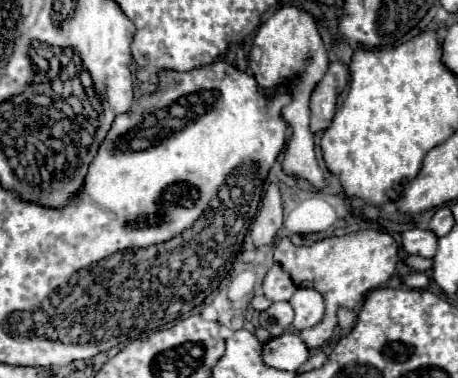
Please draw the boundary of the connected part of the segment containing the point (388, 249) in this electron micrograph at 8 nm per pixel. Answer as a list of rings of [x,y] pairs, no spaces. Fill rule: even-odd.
[[[354,231],[342,237],[334,235],[316,241],[310,247],[306,245],[296,247],[290,243],[288,237],[284,237],[276,245],[274,259],[278,263],[284,263],[284,267],[288,267],[288,275],[292,275],[296,287],[312,287],[320,291],[326,299],[328,315],[316,327],[298,333],[306,347],[316,349],[330,339],[334,327],[338,325],[336,311],[340,307],[356,309],[370,289],[384,285],[392,277],[394,267],[398,263],[398,245],[388,233],[380,233],[380,231]]]

